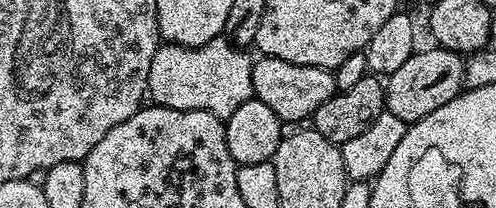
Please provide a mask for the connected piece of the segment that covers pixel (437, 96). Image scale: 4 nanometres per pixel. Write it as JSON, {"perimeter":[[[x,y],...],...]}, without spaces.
{"perimeter":[[[429,47],[423,52],[422,49],[414,51],[404,66],[390,74],[384,84],[385,109],[402,119],[407,126],[432,114],[432,110],[440,110],[444,102],[452,102],[466,83],[466,65],[459,53],[449,52],[447,48]]]}

